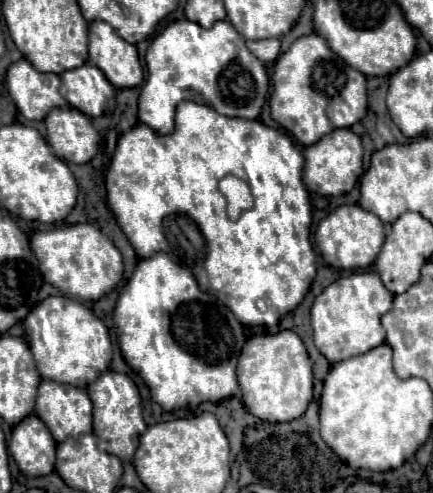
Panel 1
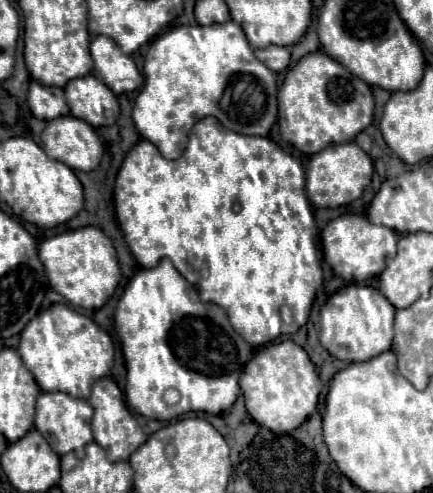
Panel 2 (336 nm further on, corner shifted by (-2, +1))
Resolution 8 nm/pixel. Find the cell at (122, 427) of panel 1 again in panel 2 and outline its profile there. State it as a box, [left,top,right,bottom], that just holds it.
[89,377,147,461]

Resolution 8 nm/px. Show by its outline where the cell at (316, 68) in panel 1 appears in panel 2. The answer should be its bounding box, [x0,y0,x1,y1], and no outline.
[279,51,373,155]

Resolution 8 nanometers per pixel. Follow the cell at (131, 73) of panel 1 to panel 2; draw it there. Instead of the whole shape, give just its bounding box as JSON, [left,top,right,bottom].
[91,35,143,93]

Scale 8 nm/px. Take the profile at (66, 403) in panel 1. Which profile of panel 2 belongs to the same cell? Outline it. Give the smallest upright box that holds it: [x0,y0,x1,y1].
[35,393,93,455]

